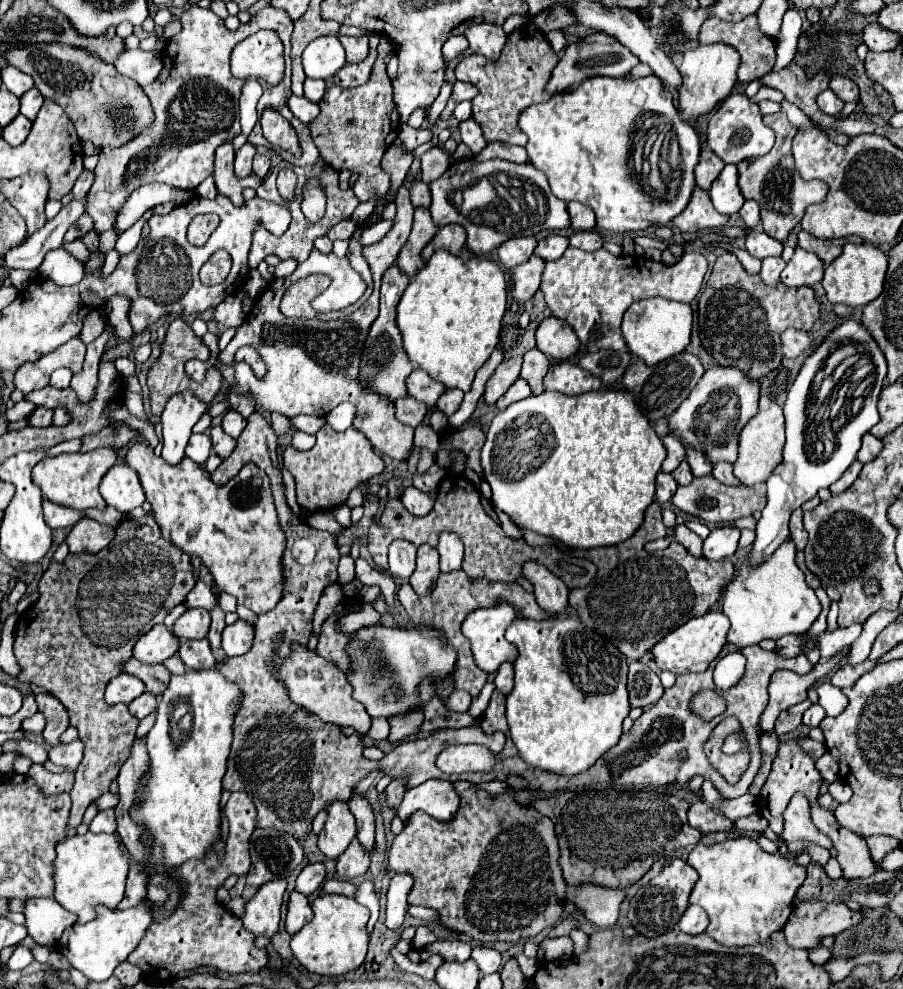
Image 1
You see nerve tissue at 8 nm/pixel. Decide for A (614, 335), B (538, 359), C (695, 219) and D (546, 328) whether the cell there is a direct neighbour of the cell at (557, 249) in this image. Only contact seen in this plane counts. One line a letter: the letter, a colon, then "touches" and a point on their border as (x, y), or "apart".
A: touches (560, 256)
B: apart
C: apart
D: apart

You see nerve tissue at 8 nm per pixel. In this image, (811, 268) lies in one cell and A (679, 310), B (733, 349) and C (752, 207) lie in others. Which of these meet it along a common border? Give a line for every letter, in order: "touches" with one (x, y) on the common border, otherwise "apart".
A: apart
B: touches (794, 286)
C: apart

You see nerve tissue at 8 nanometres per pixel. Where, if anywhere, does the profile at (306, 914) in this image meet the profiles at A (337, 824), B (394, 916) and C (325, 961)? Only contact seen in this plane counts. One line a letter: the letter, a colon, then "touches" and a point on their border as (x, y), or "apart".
A: apart
B: apart
C: touches (308, 922)

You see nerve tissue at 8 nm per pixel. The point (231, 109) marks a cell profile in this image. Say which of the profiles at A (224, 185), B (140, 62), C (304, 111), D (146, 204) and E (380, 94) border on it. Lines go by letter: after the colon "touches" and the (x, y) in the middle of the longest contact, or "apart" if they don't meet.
A: touches (214, 154)
B: touches (158, 74)
C: touches (293, 113)
D: touches (130, 194)
E: touches (313, 140)

